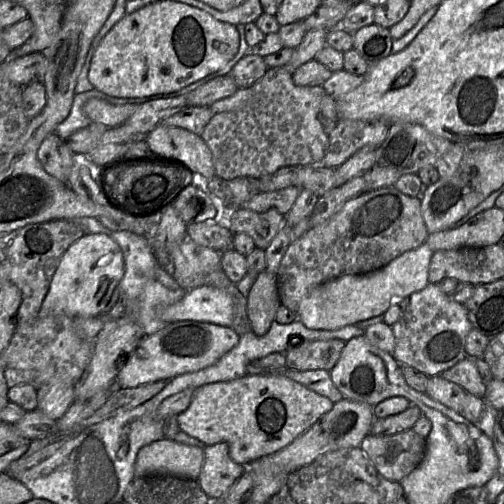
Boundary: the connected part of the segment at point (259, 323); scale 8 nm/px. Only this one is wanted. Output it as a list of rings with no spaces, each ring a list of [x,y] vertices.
[[[267,269],[258,273],[247,295],[247,315],[256,335],[269,331],[280,305],[276,274]]]

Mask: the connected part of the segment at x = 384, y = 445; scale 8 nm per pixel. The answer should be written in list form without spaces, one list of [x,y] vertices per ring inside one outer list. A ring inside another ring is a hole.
[[[412,428],[387,436],[369,433],[362,440],[360,448],[382,476],[401,482],[423,461],[426,438]]]

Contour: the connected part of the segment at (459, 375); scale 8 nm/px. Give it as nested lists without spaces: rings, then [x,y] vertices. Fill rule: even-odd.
[[[466,357],[440,374],[444,379],[461,386],[467,393],[485,398],[487,385],[476,366],[476,358]]]

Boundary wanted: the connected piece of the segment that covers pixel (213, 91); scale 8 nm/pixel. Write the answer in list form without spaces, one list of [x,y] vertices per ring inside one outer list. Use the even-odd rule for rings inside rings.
[[[230,75],[218,76],[197,89],[185,93],[188,107],[210,106],[232,96],[239,88]]]

